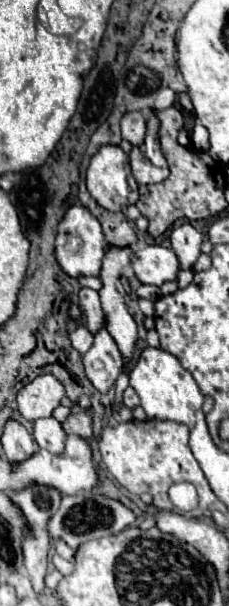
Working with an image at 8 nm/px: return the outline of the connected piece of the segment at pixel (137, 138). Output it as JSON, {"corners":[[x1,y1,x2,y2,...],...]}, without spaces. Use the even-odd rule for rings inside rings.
{"corners":[[126,113,122,117,122,139,130,141,134,147,142,145,146,137,146,119,142,113]]}

